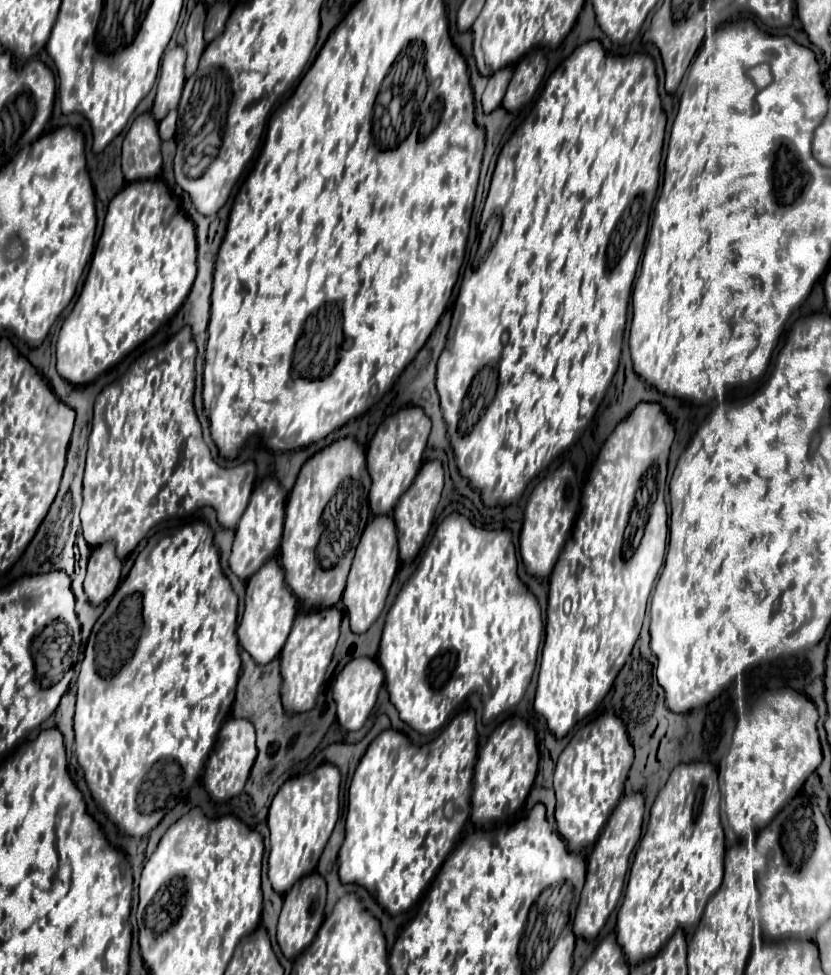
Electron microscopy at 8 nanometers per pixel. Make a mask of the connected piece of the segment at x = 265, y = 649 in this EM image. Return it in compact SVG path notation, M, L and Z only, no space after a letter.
M277 559L267 561L249 581L247 581L247 595L245 595L245 615L237 627L241 647L255 659L257 665L267 665L275 657L279 657L291 627L297 615L297 599L289 593L283 577L283 569Z

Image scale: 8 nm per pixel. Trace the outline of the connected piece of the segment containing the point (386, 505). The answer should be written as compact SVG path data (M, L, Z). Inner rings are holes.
M407 407L391 415L375 437L369 443L367 451L367 469L371 475L371 491L369 491L369 507L373 515L393 515L395 505L401 495L411 487L419 467L423 465L423 453L427 447L427 439L431 433L431 419L423 413L423 409Z

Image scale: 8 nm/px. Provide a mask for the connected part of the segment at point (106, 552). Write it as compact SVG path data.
M113 543L93 549L85 577L85 595L93 607L105 603L115 593L121 579L121 567L123 563L115 553Z

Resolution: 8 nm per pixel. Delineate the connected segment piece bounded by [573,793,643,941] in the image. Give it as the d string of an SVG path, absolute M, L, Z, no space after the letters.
M633 793L625 795L621 803L615 807L613 815L609 817L599 841L595 843L589 863L587 863L587 881L581 893L581 903L577 907L573 931L577 937L583 937L585 941L597 939L603 925L607 923L609 915L613 913L615 905L619 903L625 887L625 875L629 869L629 857L641 837L641 823L643 823L643 795Z

